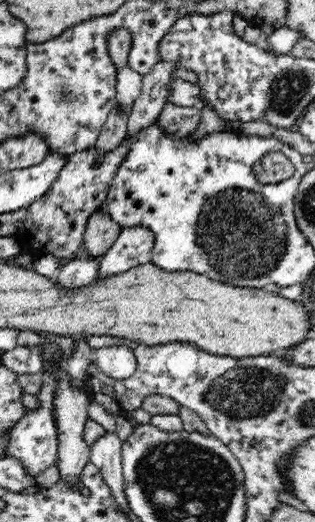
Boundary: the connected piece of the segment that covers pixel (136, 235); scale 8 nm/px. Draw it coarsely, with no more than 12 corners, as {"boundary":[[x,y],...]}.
{"boundary":[[121,228],[99,257],[98,278],[150,263],[156,237]]}

